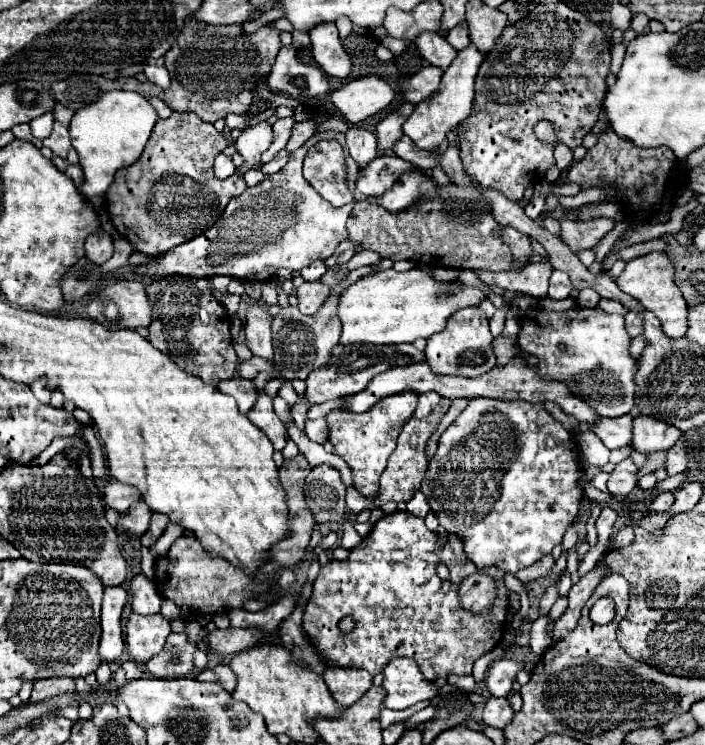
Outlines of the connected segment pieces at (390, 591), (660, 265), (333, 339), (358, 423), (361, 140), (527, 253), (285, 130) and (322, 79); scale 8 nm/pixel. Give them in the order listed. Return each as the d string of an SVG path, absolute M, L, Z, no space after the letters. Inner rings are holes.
M406 511L388 513L372 527L372 531L362 539L360 545L350 549L348 559L328 561L320 569L318 579L312 587L312 597L304 607L304 631L330 665L362 667L372 675L378 675L384 671L390 659L410 657L418 663L426 681L436 681L440 677L446 677L448 673L472 675L474 661L490 653L502 641L510 597L510 591L506 587L498 591L496 605L486 617L472 619L472 615L462 611L456 599L456 591L462 577L474 573L476 569L478 567L470 561L470 557L466 557L462 541L458 541L458 537L448 535L446 543L440 543L438 535L424 525L424 519L418 519ZM440 563L444 563L450 571L448 581L442 581L436 573ZM344 615L352 615L356 621L352 633L342 633L338 629L338 621Z
M662 251L648 253L644 257L636 257L636 259L628 261L626 269L620 273L616 283L624 293L636 297L646 309L654 311L654 315L660 319L662 329L668 337L678 339L678 337L686 334L688 304L680 293L680 289L674 283L674 265L670 263L670 259Z
M363 266L360 269L354 269L348 273L348 277L332 287L332 293L328 297L328 301L322 305L322 309L314 315L302 315L300 311L296 311L296 307L286 307L280 309L280 313L274 317L272 323L272 339L274 339L274 363L278 369L278 377L286 379L286 381L294 381L294 379L302 379L306 381L306 377L314 371L314 369L322 369L326 365L330 365L330 357L332 357L332 349L336 347L338 339L340 339L340 321L336 317L336 301L338 301L338 293L342 289L346 289L350 283L358 281L364 275L370 275L376 272L371 266Z
M406 391L406 393L386 397L382 403L374 405L370 411L362 415L354 415L342 409L334 409L326 415L328 429L330 429L328 441L334 445L334 453L340 455L352 469L354 487L364 497L372 497L378 493L378 479L386 469L388 457L396 447L396 439L398 439L398 433L402 431L402 425L414 415L416 401L418 401L416 393Z
M350 127L346 131L346 147L358 165L366 165L376 157L376 137L366 129Z
M500 227L500 237L512 249L512 255L518 263L520 261L528 261L532 257L532 245L530 239L524 233L518 233L516 229L510 227Z
M294 115L290 117L284 117L284 119L278 119L274 125L272 125L272 133L274 133L274 141L270 145L270 149L262 155L262 163L268 163L272 161L272 157L282 151L290 139L290 133L292 133L292 127L294 127Z
M282 46L276 63L266 79L266 85L274 93L288 93L290 97L322 97L330 91L328 79L316 65L306 65L297 57L292 46Z

